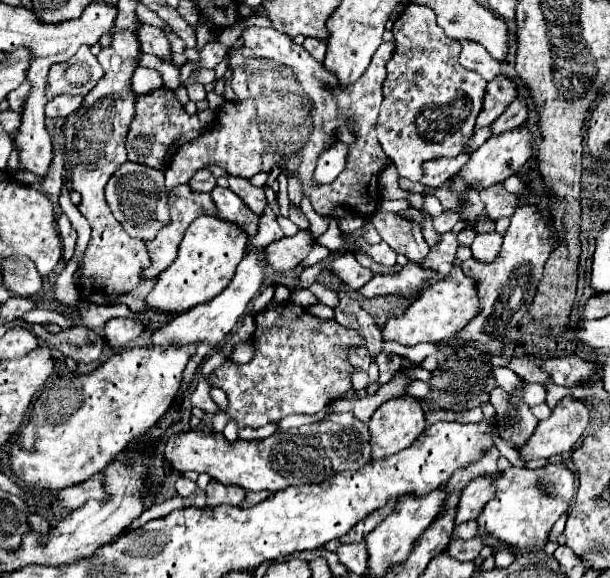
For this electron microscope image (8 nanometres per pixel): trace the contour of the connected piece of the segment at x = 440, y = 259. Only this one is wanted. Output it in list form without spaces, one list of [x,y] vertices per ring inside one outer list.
[[[447,232],[440,234],[440,240],[438,244],[434,244],[428,252],[428,256],[424,258],[422,262],[422,268],[424,270],[432,270],[436,274],[440,274],[442,278],[448,276],[448,272],[452,270],[454,266],[454,260],[456,260],[456,251],[459,246],[456,240],[456,234]]]

